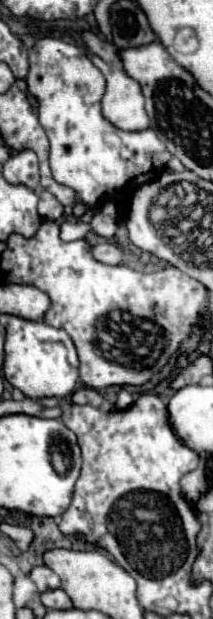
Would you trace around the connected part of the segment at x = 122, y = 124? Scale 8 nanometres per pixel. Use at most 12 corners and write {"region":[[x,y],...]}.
{"region":[[97,55],[107,81],[103,117],[123,131],[147,129],[139,83]]}

